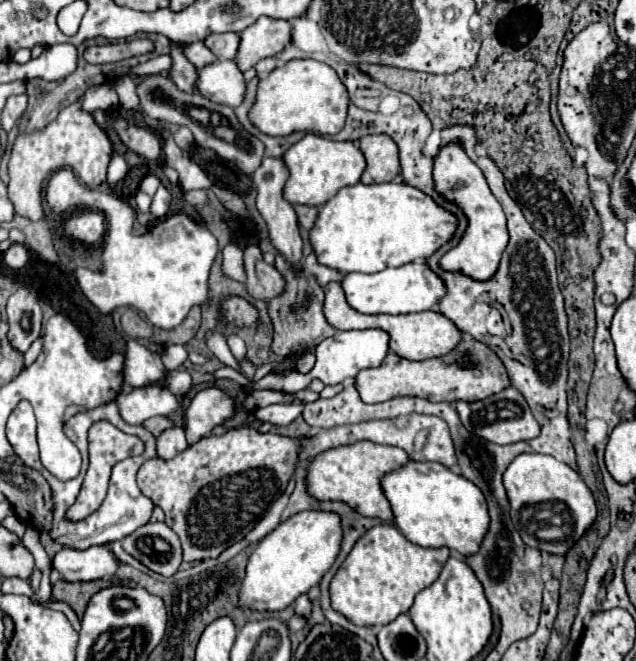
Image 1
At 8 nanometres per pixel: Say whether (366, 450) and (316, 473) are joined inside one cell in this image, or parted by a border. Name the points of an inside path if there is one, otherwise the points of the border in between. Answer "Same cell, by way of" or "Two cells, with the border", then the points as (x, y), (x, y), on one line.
Same cell, by way of (320, 463)

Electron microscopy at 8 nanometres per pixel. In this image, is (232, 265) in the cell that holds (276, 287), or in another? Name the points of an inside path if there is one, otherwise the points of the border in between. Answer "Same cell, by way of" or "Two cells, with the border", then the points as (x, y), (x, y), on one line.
Two cells, with the border (244, 247), (243, 264), (247, 275), (245, 284)

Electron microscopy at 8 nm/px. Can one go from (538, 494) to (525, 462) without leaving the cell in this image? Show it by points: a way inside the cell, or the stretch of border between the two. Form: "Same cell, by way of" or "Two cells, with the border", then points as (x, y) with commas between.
Same cell, by way of (541, 469)

